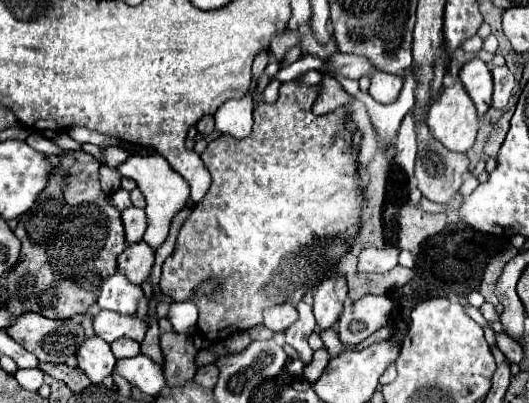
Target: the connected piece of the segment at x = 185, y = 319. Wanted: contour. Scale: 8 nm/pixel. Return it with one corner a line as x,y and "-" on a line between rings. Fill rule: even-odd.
190,301
172,303
170,309
168,309
168,319
170,319
170,323
172,323
172,327
174,327
176,333
192,335
194,333
194,325
198,321
198,309

